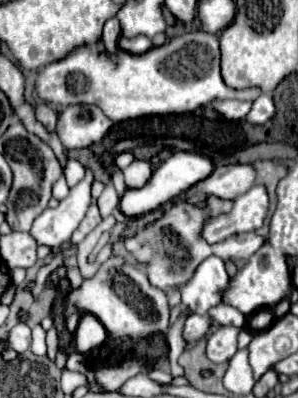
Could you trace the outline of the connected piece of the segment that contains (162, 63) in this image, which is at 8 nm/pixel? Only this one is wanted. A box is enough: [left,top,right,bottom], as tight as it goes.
[35,30,263,122]

